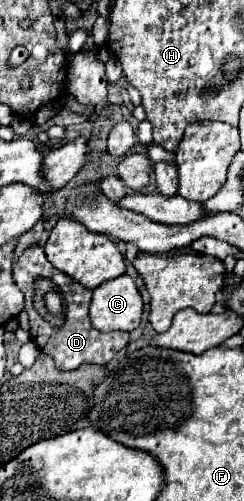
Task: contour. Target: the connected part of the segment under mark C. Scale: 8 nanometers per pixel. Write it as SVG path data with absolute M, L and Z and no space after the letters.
M130 275L104 281L94 289L90 319L98 331L132 331L140 325L144 301Z

